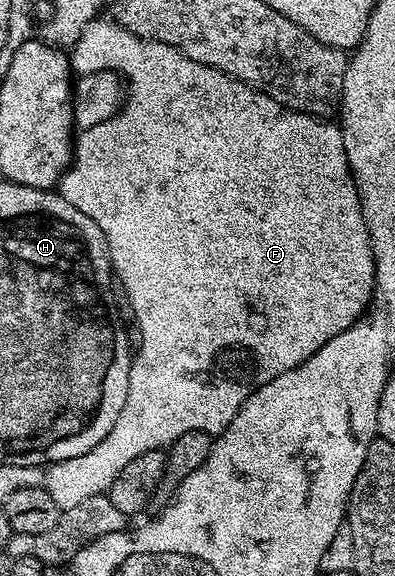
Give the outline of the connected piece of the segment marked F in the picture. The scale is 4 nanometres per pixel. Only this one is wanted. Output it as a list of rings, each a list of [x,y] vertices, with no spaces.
[[[97,17],[88,24],[86,31],[82,31],[75,45],[71,46],[70,64],[76,75],[97,73],[103,69],[119,73],[126,82],[126,100],[113,117],[106,119],[106,123],[79,130],[74,141],[72,164],[60,177],[58,192],[62,199],[66,199],[66,203],[70,203],[70,207],[78,207],[82,215],[90,215],[90,219],[102,227],[115,280],[119,288],[120,285],[124,288],[132,304],[132,313],[136,316],[136,325],[140,328],[140,350],[137,348],[132,358],[126,403],[122,403],[122,415],[118,415],[118,423],[110,427],[110,435],[106,435],[98,447],[86,451],[86,455],[54,461],[47,466],[43,488],[47,489],[50,499],[58,503],[61,511],[78,507],[78,503],[82,503],[82,499],[90,499],[90,495],[107,494],[110,483],[118,479],[126,463],[138,459],[138,455],[146,455],[146,451],[164,449],[186,431],[202,431],[213,435],[223,433],[234,415],[238,415],[242,403],[246,403],[248,396],[258,387],[270,383],[270,379],[278,379],[278,375],[286,375],[286,371],[310,359],[310,355],[314,355],[322,343],[334,339],[334,335],[346,331],[346,327],[360,320],[369,308],[372,291],[376,288],[374,255],[339,124],[332,122],[331,125],[331,120],[288,109],[260,90],[206,63],[190,59],[180,49],[166,43],[144,41],[126,31],[116,20],[108,18],[107,21],[106,17]]]

